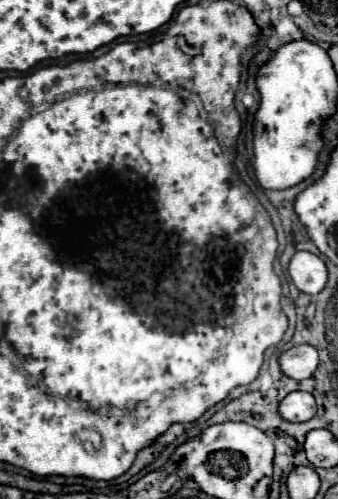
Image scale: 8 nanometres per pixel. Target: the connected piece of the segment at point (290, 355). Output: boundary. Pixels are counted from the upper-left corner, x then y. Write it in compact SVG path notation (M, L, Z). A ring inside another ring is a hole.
M296 345L278 357L280 371L292 379L308 379L318 367L318 351L312 345Z

